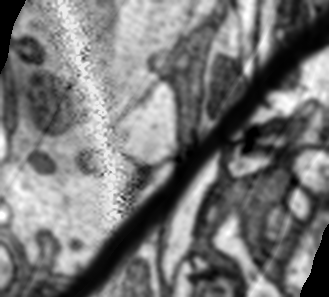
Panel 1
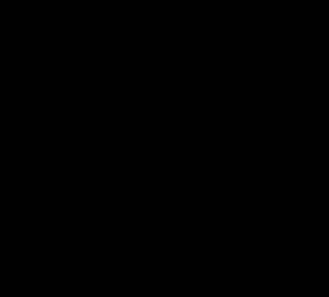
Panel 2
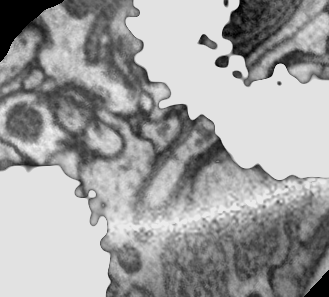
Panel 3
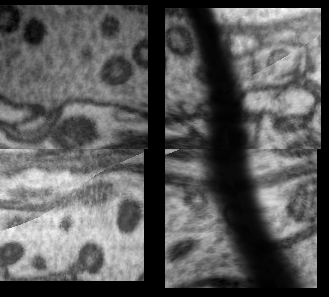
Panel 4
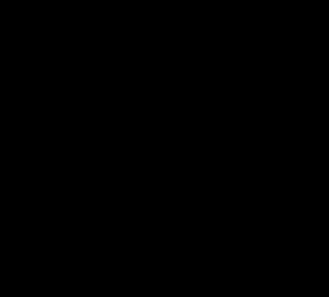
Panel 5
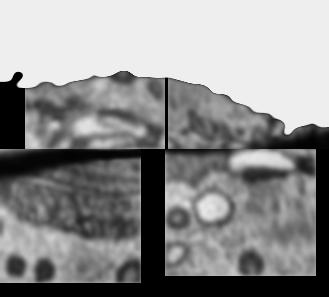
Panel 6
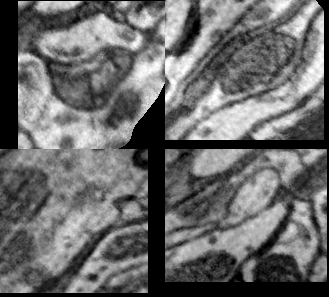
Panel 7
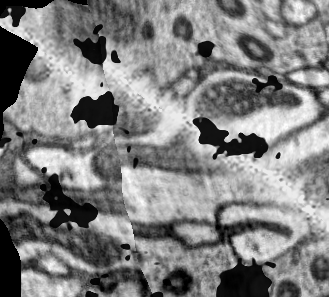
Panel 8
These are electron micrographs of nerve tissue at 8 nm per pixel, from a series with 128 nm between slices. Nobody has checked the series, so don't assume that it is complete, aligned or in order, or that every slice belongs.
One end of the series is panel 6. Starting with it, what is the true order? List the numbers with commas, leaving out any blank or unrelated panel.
6, 4, 8, 1, 7, 3

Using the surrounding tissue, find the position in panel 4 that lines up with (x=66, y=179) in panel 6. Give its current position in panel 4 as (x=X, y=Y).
(x=41, y=198)

